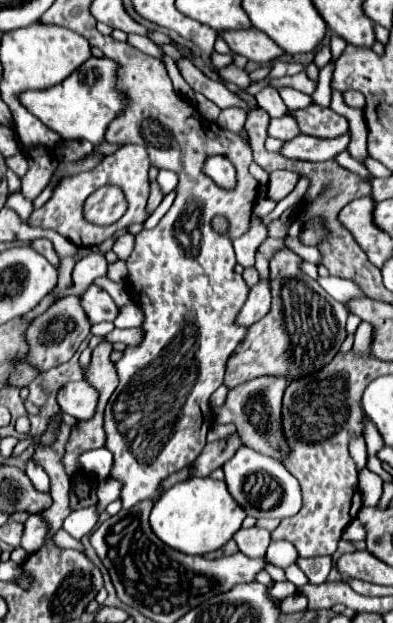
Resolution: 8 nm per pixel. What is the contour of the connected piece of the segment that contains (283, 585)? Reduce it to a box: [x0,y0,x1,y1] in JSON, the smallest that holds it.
[270,580,296,600]

